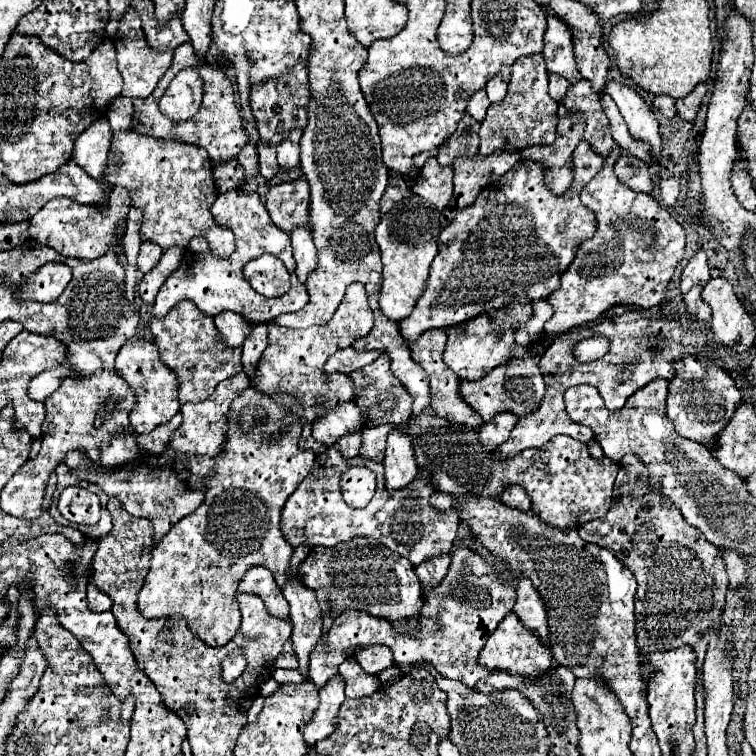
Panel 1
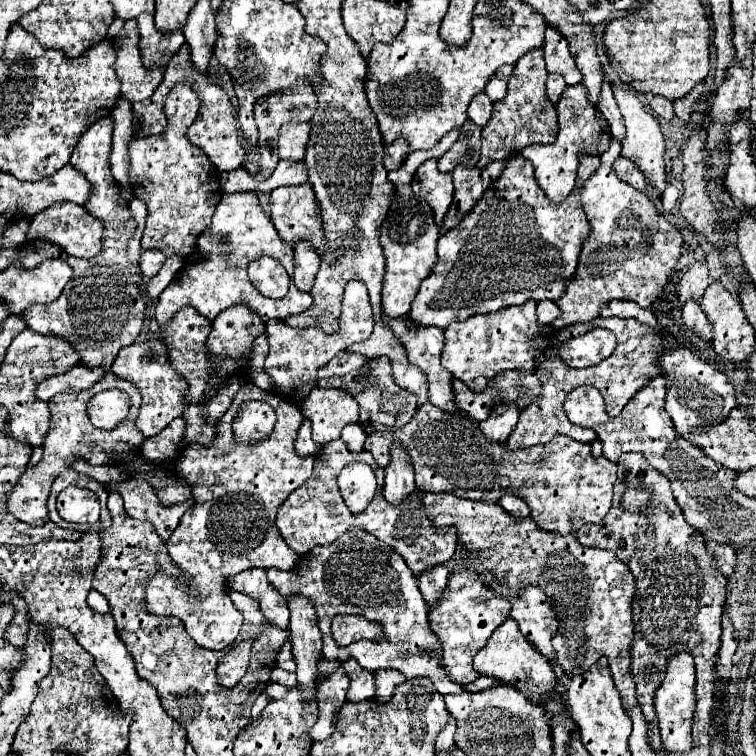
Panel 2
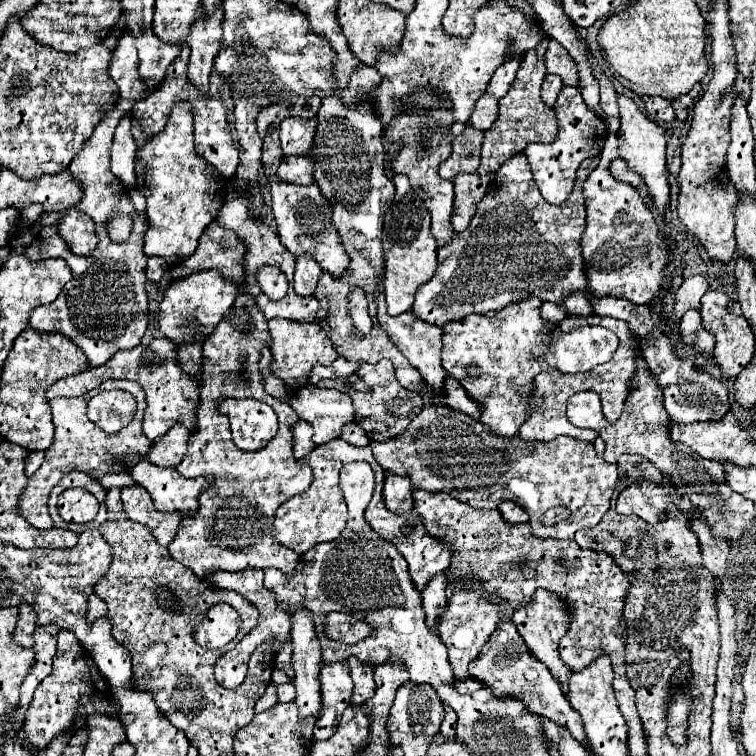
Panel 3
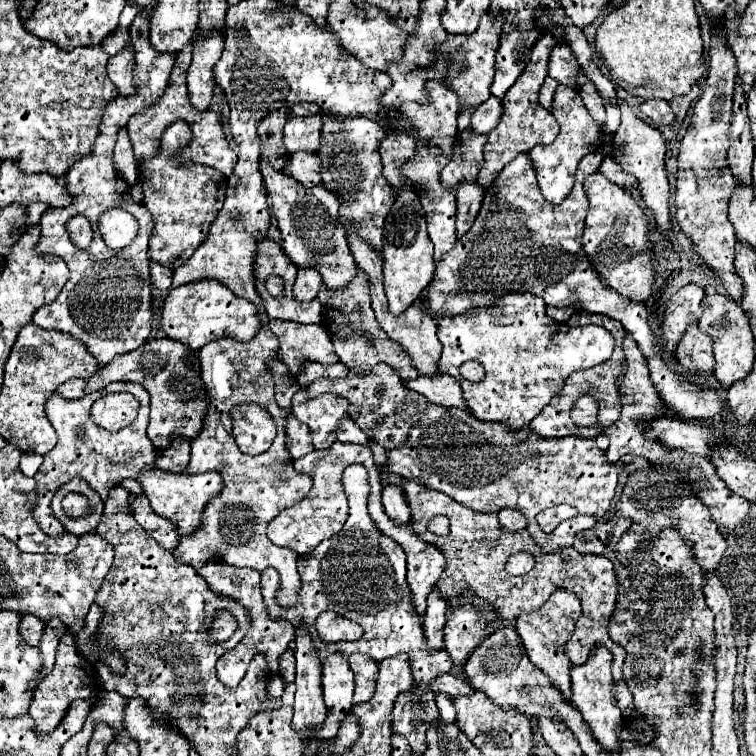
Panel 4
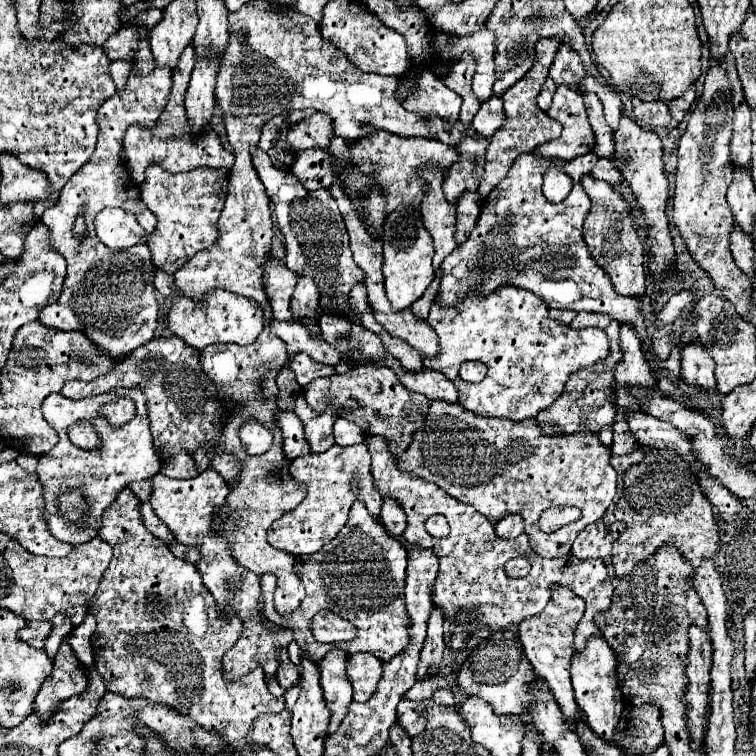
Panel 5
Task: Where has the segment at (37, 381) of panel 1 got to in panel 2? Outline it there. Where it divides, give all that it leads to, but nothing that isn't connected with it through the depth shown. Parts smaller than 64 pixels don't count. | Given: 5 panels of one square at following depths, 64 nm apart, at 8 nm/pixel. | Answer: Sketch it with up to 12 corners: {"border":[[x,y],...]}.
{"border":[[84,366],[44,378],[36,398],[48,402],[60,392],[90,388],[102,370]]}

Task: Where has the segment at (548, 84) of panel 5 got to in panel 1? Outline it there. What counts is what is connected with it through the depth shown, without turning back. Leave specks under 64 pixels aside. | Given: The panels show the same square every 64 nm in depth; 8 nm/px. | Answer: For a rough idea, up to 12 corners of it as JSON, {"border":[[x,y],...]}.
{"border":[[550,74],[550,96],[556,102],[564,98],[570,82]]}

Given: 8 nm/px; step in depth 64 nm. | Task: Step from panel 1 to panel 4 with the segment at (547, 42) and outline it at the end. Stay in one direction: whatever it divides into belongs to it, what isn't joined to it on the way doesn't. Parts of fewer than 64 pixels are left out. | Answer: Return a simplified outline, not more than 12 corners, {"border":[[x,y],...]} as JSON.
{"border":[[556,44],[548,60],[548,74],[578,90],[588,81],[566,44]]}

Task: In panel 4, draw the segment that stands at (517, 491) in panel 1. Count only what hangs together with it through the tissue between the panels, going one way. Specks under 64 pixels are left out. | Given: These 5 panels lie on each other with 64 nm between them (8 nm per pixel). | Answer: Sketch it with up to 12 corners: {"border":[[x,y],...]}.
{"border":[[514,508],[498,512],[500,526],[510,532],[526,528],[524,514]]}

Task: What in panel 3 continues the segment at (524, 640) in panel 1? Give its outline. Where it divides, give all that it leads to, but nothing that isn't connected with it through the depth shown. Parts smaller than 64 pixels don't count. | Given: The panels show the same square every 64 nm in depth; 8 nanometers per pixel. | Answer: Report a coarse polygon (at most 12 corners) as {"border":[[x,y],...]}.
{"border":[[514,622],[498,624],[470,664],[496,696],[568,728],[580,716]]}

